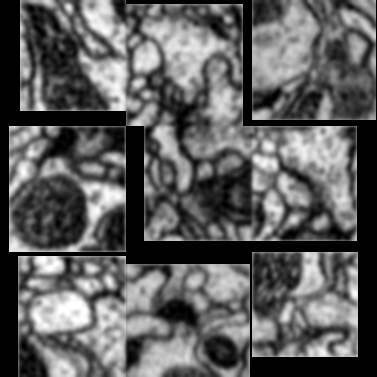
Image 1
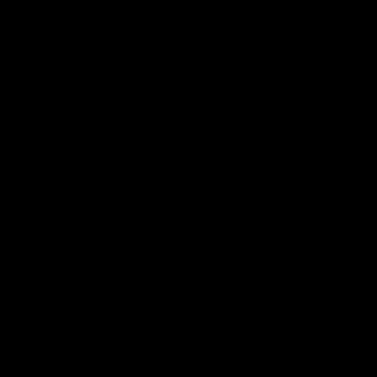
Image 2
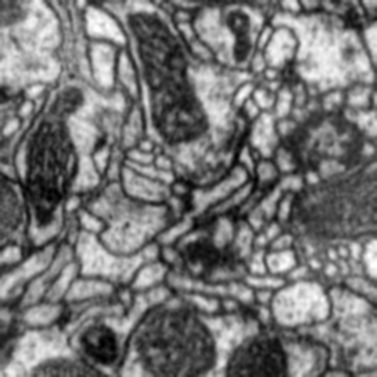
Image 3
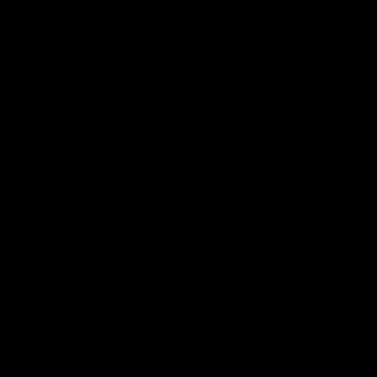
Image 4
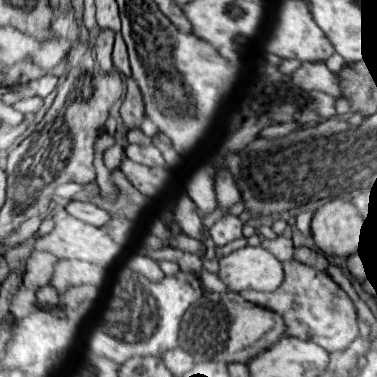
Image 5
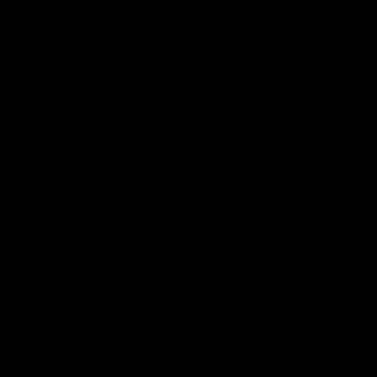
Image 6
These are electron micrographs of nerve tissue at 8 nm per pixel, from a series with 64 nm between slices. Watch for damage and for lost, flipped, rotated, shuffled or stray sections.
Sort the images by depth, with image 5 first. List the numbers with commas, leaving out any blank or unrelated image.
5, 3, 1

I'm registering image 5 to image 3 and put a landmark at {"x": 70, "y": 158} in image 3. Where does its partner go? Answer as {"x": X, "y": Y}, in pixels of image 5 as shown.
{"x": 65, "y": 150}

